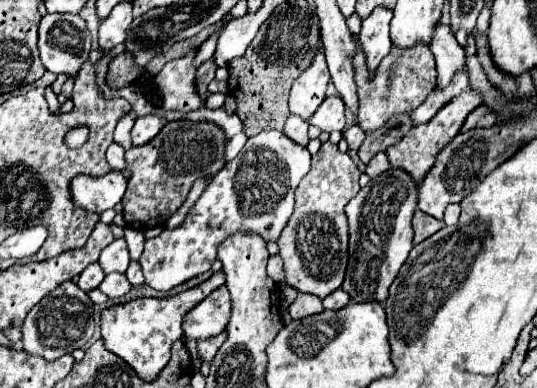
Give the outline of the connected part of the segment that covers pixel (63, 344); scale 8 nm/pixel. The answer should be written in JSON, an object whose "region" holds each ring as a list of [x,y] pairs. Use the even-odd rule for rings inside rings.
{"region":[[[73,281],[61,283],[51,291],[49,297],[43,297],[27,315],[21,327],[23,349],[29,355],[39,355],[47,361],[59,359],[75,349],[83,349],[93,335],[93,303],[85,291],[81,291]]]}

